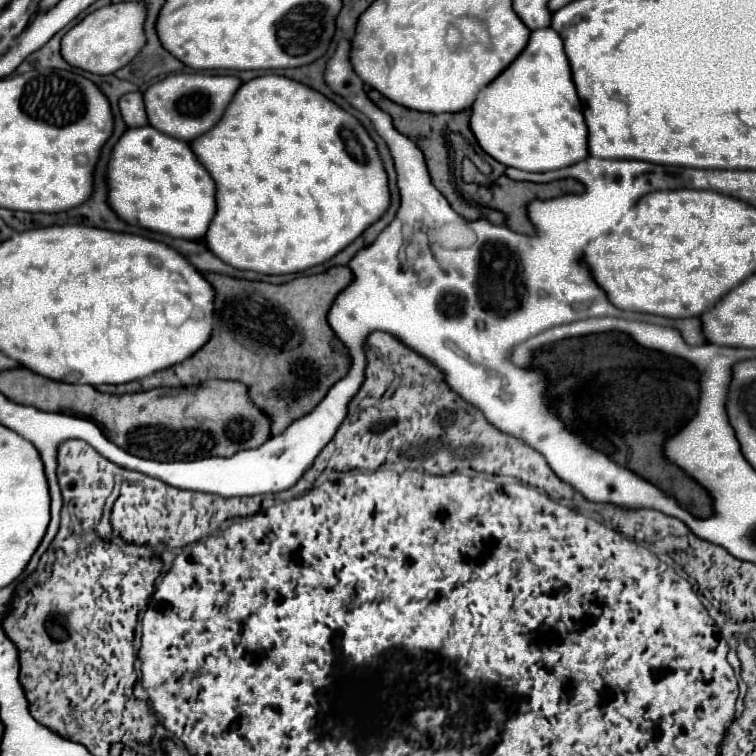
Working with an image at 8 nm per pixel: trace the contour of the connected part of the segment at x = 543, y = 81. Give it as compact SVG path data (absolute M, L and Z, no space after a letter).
M540 28L530 34L528 46L514 64L480 92L470 126L484 152L518 170L560 170L590 156L582 104L558 32Z

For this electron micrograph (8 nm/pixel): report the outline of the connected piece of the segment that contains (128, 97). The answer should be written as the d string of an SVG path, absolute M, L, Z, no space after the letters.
M132 92L124 94L120 98L120 112L124 116L124 122L134 128L134 126L146 126L146 106L142 100L142 92Z

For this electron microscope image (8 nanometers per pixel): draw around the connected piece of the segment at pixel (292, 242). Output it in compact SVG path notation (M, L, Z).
M268 74L268 76L258 76L250 82L244 82L240 86L240 90L236 92L232 104L224 112L222 120L210 132L206 132L206 136L200 136L190 146L196 152L198 160L212 174L216 188L218 188L216 216L214 216L204 240L206 240L208 248L222 262L226 262L234 268L240 268L240 270L254 270L254 272L262 272L262 274L292 274L292 272L302 272L302 270L312 268L316 264L328 262L338 252L342 252L348 244L352 244L368 226L378 222L386 214L386 210L390 208L388 172L386 172L384 162L378 154L376 142L368 134L368 130L362 126L362 122L356 116L352 116L350 112L346 112L344 108L340 108L336 102L326 98L322 92L318 92L318 90L314 90L302 82L290 80L286 76Z

